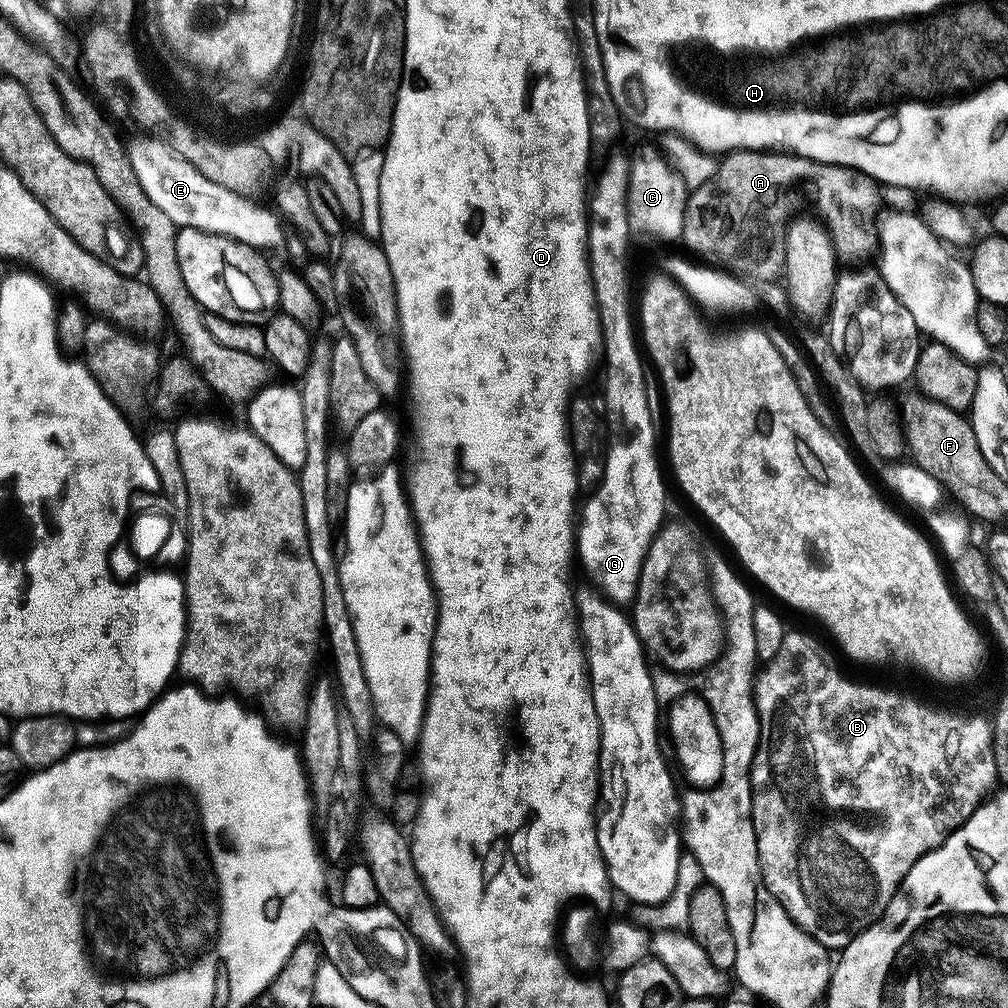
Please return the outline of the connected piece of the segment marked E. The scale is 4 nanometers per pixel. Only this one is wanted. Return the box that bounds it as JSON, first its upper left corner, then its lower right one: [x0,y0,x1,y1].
[125,134,286,250]

